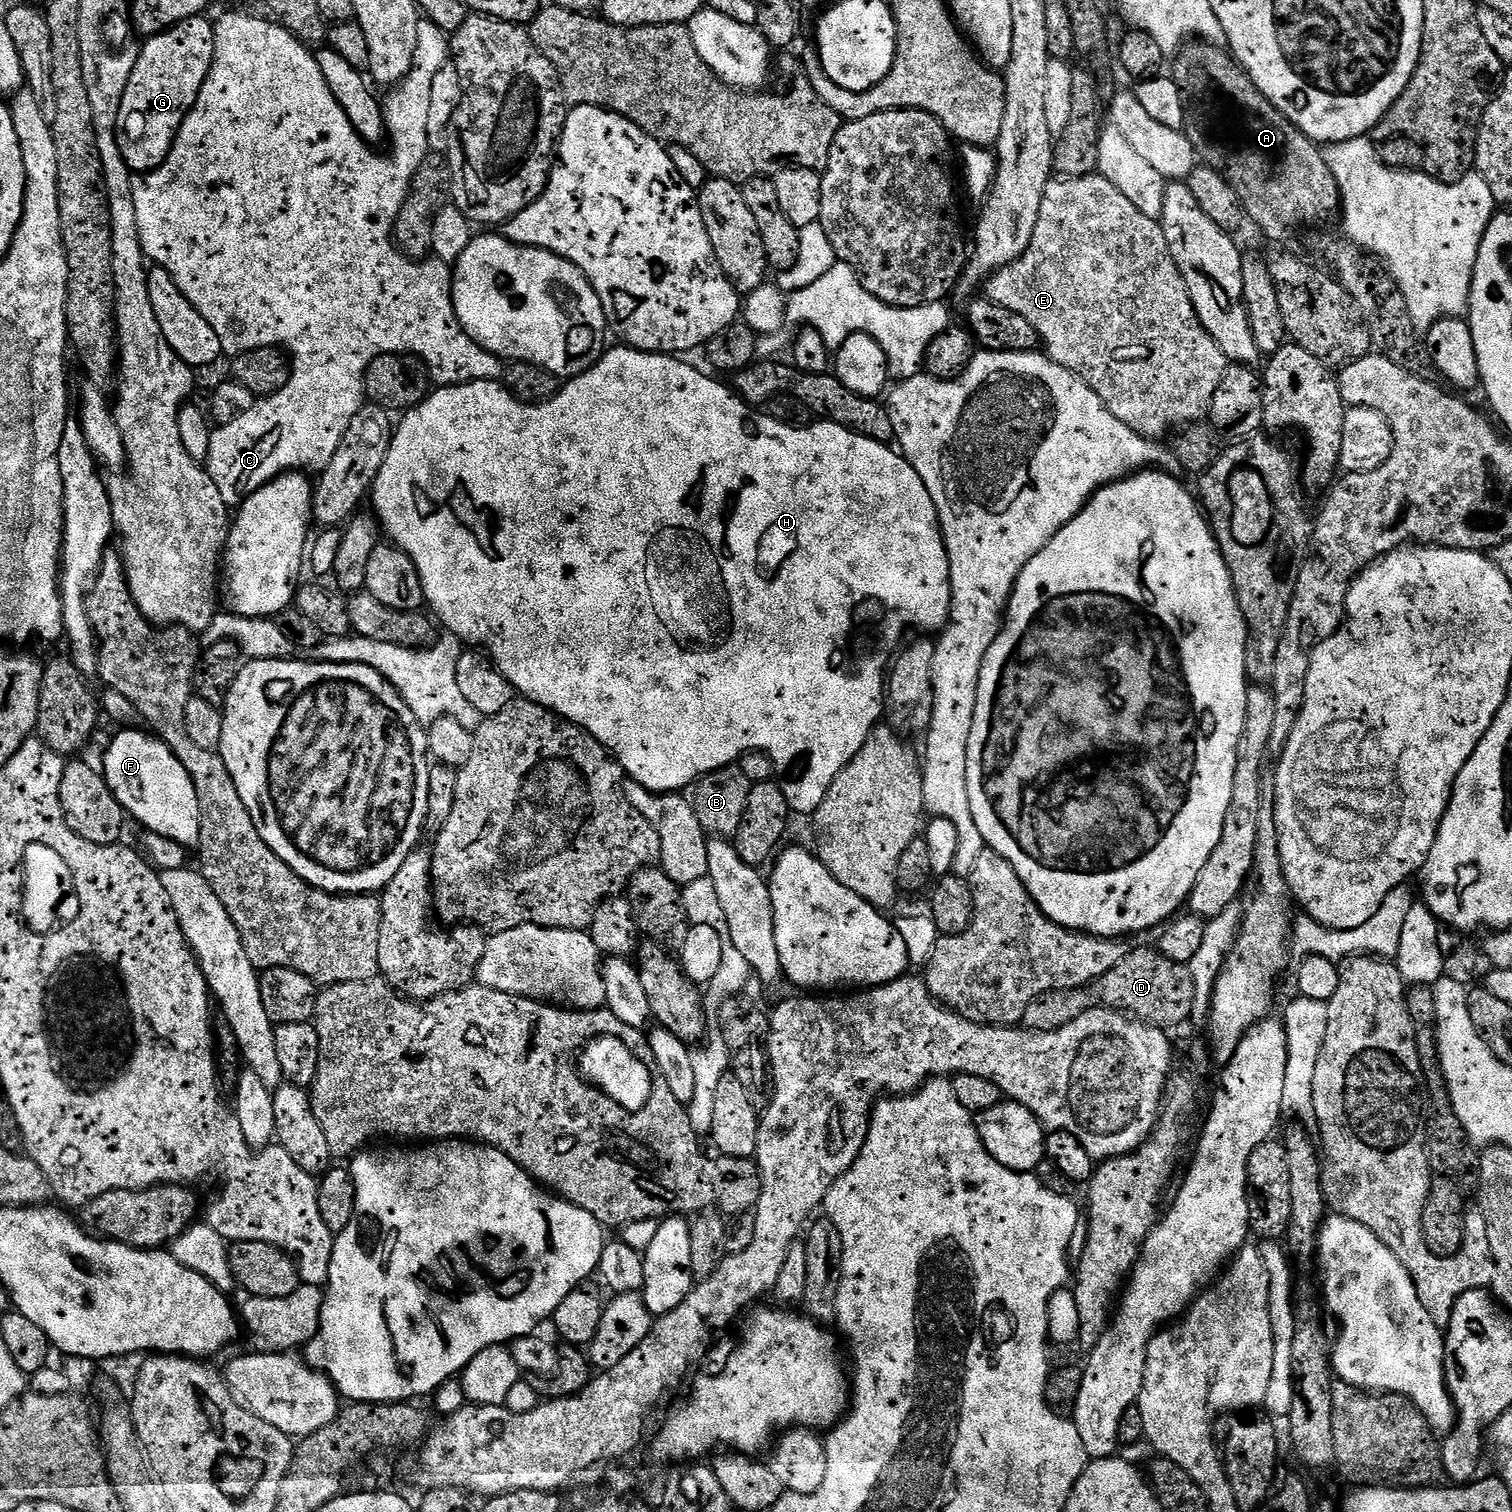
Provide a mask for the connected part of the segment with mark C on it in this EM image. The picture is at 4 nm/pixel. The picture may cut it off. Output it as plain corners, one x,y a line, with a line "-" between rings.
228,12
220,21
218,19
215,21
214,62
210,66
210,74
206,82
202,82
202,90
194,106
186,114
174,138
170,154
153,172
145,172
132,182
134,210
138,213
138,238
142,242
145,257
153,265
164,268
166,274
174,278
178,290
186,294
190,306
194,306
194,310
198,310
198,314
202,314
202,318
206,318
206,322
214,326
214,334
218,334
218,342
222,342
224,353
235,354
255,348
282,348
287,351
292,362
292,377
282,390
278,390
272,396
257,399
256,405
246,410
242,418
234,418
234,422
219,425
212,433
206,471
210,474
210,478
214,478
218,494
222,494
222,498
229,506
243,504
246,497
269,484
276,476
291,473
293,470
327,468
330,458
334,458
334,450
338,450
338,442
342,442
342,434
346,434
350,422
354,422
354,414
358,414
365,399
364,375
370,362
374,362
374,358
391,352
419,356
424,361
431,383
436,386
469,384
483,380
499,381
506,367
505,361
478,346
478,342
474,342
474,338
470,338
470,334
462,330
452,301
453,269
450,265
435,258
405,256
396,247
392,235
398,210
402,210
406,202
410,182
418,166
422,166
422,162
430,154
426,138
426,121
430,110
428,91
434,82
434,74
438,74
438,70
442,70
442,66
449,63
449,33
434,26
434,22
430,22
427,18
421,19
418,26
420,45
414,50
412,71
407,72
404,79
391,89
393,92
382,100
384,130
387,143
392,143
392,153
389,156
379,156
376,153
377,149
369,146
356,133
350,118
346,118
346,110
338,106
338,98
330,94
330,86
326,78
322,78
322,70
315,55
295,36
291,36
280,23
268,20
259,20
256,16
243,16
240,12

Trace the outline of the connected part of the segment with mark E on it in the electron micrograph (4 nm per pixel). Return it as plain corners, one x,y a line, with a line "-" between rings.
1093,174
1091,176
1073,176
1071,178
1056,178
1048,183
1042,194
1042,206
1038,210
1038,226
1034,226
1034,238
1030,238
1030,246
1014,262
1010,262
1002,270
998,270
986,284
987,299
998,306
1006,306
1014,314
1022,314
1034,330
1038,330
1042,341
1043,351
1049,360
1058,366
1070,370
1118,418
1118,422
1126,422
1130,430
1147,440
1163,441
1168,431
1179,430
1193,422
1200,422
1208,416
1208,411
1214,398
1214,390
1218,390
1218,382
1222,382
1222,374
1226,374
1230,361
1222,354
1218,342
1210,338
1210,334
1200,325
1200,319
1196,317
1194,302
1190,302
1190,294
1186,290
1186,282
1180,273
1180,267
1174,262
1170,254
1170,246
1166,246
1166,234
1157,221
1146,218
1114,182
1110,182
1105,176

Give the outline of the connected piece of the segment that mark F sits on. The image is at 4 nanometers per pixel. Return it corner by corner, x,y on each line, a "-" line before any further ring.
120,730
108,744
104,752
102,771
104,781
110,786
114,798
123,806
125,813
141,824
141,829
162,834
162,838
170,838
181,844
186,850
192,850
200,843
200,815
198,814
198,794
194,794
194,782
190,782
190,774
186,774
186,766
174,758
174,754
155,735
136,730

